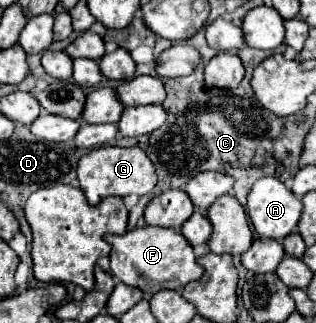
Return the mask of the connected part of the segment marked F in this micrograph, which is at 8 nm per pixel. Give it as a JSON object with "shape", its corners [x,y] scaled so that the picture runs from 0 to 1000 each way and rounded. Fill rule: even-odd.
{"shape":[[[446,703],[389,728],[339,728],[332,740],[351,752],[351,851],[396,882],[446,895],[459,913],[484,913],[509,895],[573,895],[642,851],[642,827],[617,808],[611,765],[560,709]]]}

